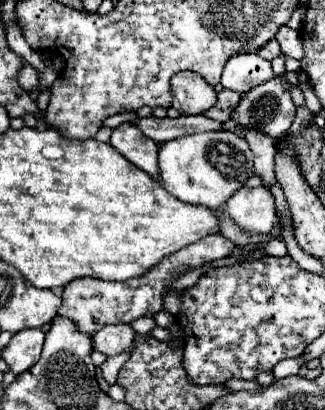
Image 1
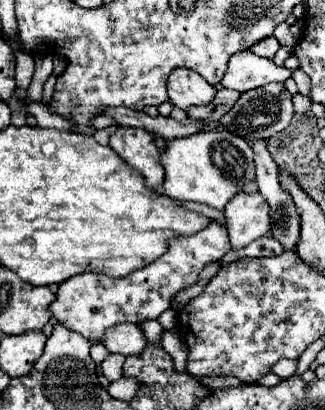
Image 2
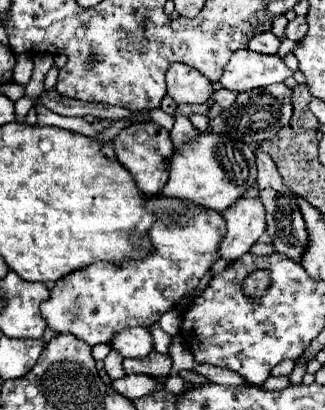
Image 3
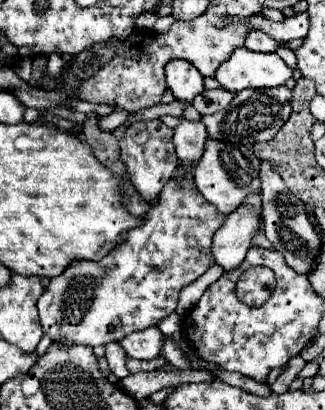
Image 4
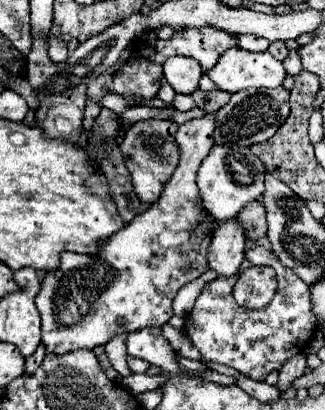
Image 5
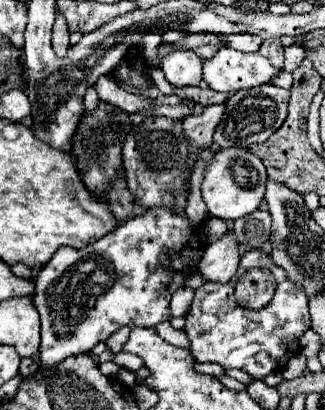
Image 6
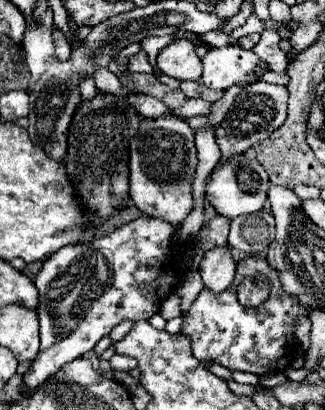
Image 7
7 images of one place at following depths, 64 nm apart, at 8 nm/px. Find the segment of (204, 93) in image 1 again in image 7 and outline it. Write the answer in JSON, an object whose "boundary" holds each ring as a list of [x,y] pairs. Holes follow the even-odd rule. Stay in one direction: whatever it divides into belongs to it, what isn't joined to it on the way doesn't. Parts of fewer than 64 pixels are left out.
{"boundary":[[[178,38],[162,48],[156,64],[164,74],[178,80],[198,80],[202,74],[202,62],[194,52],[194,44],[186,38]]]}

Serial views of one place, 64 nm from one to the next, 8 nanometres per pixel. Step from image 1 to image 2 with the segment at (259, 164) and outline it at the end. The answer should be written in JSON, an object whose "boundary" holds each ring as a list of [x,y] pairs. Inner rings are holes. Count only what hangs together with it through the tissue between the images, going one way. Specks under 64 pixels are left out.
{"boundary":[[[266,140],[254,142],[252,150],[254,150],[258,190],[270,206],[272,238],[276,238],[286,252],[296,252],[300,238],[300,216],[296,212],[296,204],[280,184],[278,166],[266,150]]]}

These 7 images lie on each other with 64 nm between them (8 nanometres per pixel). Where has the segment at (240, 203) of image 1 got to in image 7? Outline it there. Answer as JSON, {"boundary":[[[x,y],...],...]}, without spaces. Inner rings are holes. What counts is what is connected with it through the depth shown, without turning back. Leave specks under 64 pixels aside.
{"boundary":[[[216,248],[204,252],[204,260],[200,264],[202,284],[210,292],[224,292],[234,280],[236,262],[232,260],[230,248]]]}

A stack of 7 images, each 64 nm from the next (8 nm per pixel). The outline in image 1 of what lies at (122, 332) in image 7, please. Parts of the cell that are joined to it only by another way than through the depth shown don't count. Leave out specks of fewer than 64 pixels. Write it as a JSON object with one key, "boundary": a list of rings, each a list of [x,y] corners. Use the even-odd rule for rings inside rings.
{"boundary":[[[116,354],[112,358],[106,358],[106,362],[100,366],[102,368],[102,374],[104,378],[108,380],[108,384],[114,384],[116,378],[118,378],[118,372],[120,368],[124,366],[124,362],[128,360],[128,354]]]}

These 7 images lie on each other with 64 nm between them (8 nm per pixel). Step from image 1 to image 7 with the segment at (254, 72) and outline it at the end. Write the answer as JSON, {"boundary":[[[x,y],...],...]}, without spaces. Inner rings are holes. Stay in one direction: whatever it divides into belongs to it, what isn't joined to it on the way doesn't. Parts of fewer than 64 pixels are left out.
{"boundary":[[[212,48],[202,58],[202,84],[216,90],[226,90],[232,84],[252,82],[252,74],[256,66],[264,66],[264,62],[250,50],[242,48]]]}

